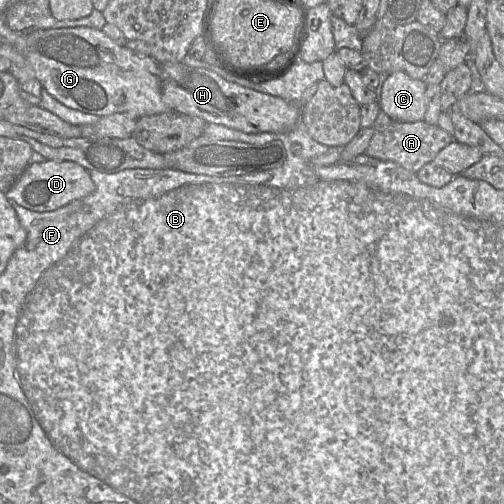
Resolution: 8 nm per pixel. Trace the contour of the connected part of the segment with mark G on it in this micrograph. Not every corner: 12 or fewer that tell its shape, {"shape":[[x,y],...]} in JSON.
{"shape":[[91,27],[14,41],[42,87],[105,117],[171,111],[162,69]]}

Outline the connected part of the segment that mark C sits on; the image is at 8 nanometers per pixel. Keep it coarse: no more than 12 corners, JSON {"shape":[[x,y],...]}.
{"shape":[[402,71],[382,86],[380,109],[395,121],[421,121],[422,79]]}

